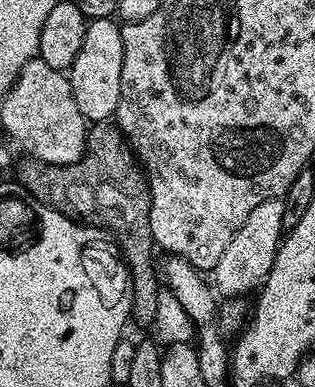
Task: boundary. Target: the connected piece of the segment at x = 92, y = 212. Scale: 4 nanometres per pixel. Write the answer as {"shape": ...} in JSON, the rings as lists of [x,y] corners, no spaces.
{"shape":[[[110,121],[94,123],[87,132],[86,152],[81,156],[81,160],[68,166],[54,166],[34,160],[23,161],[27,162],[23,162],[19,166],[18,182],[22,189],[37,200],[41,200],[41,204],[74,218],[76,222],[94,226],[100,231],[106,232],[114,239],[117,246],[117,241],[119,241],[118,249],[126,261],[127,269],[131,271],[131,318],[139,326],[154,327],[161,293],[161,287],[159,287],[161,278],[157,273],[157,266],[151,263],[151,250],[153,251],[151,229],[149,228],[151,187],[139,159],[135,157],[135,151],[131,149],[131,143],[124,138],[123,131]]]}

